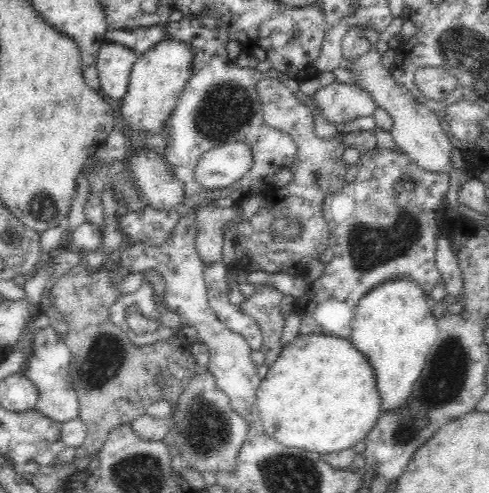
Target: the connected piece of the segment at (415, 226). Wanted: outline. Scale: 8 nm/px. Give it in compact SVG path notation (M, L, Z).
M375 147L373 150L364 151L361 153L359 162L357 164L358 172L354 181L351 183L346 183L338 192L330 193L326 196L323 204L323 217L329 226L329 247L333 250L334 257L326 265L326 269L322 276L308 284L306 287L306 292L300 298L295 298L293 312L300 315L300 335L323 335L323 336L336 336L339 338L349 339L351 336L352 328L351 324L354 320L356 306L358 302L362 299L362 296L366 296L370 290L374 290L374 287L386 280L396 280L396 278L410 278L414 280L414 283L422 287L422 291L426 294L427 304L429 307L434 307L437 302L429 296L433 288L436 288L438 284L445 284L442 274L439 272L437 265L435 264L435 252L437 249L437 236L442 231L442 222L444 222L443 212L446 207L444 205L444 200L446 195L444 192L448 192L448 186L450 186L450 177L445 174L434 174L424 170L422 167L418 166L410 157L401 149L386 149L381 147Z

